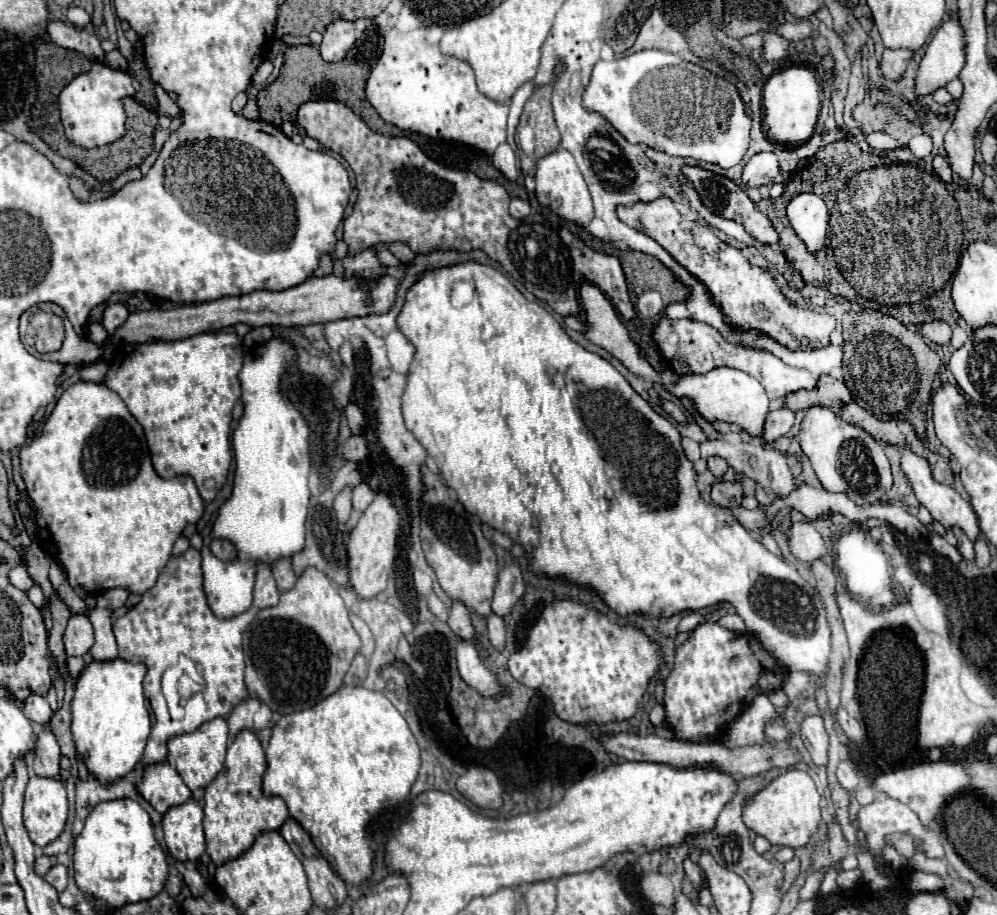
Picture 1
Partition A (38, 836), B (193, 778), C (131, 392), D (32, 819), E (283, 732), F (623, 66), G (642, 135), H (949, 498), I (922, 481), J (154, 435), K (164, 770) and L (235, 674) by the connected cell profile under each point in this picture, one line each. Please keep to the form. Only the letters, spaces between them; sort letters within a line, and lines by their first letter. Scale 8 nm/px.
A D
B
C J
E
F G
H I
K
L

